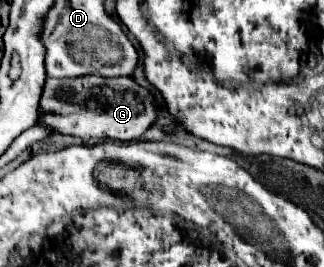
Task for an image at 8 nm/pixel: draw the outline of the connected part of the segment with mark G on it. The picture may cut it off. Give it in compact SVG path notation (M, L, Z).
M80 76L80 78L46 78L42 96L42 124L54 132L80 136L80 138L112 138L130 142L152 126L158 116L158 106L152 94L138 86L132 78L104 78L104 76Z

